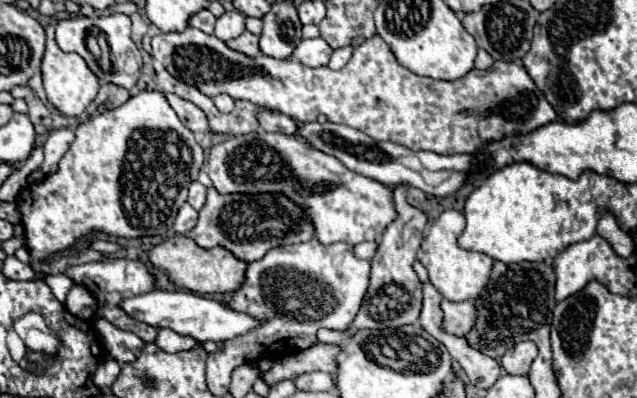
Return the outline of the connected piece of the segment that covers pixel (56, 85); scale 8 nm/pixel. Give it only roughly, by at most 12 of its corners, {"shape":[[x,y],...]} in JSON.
{"shape":[[45,27],[41,64],[47,100],[79,116],[95,100],[99,80],[79,54],[57,46]]}

